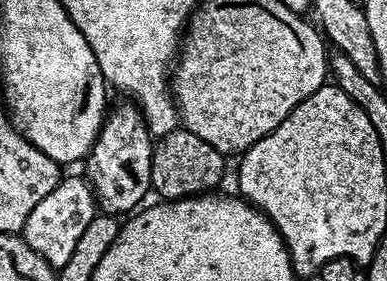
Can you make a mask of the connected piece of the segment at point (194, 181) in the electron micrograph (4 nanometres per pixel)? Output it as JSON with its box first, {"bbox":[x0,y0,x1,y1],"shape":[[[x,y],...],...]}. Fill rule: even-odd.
{"bbox":[150,127,225,201],"shape":[[[177,127],[166,135],[155,138],[150,163],[151,192],[165,201],[180,201],[183,197],[199,197],[212,189],[224,177],[225,154],[219,153],[210,143],[198,139],[190,130]]]}

